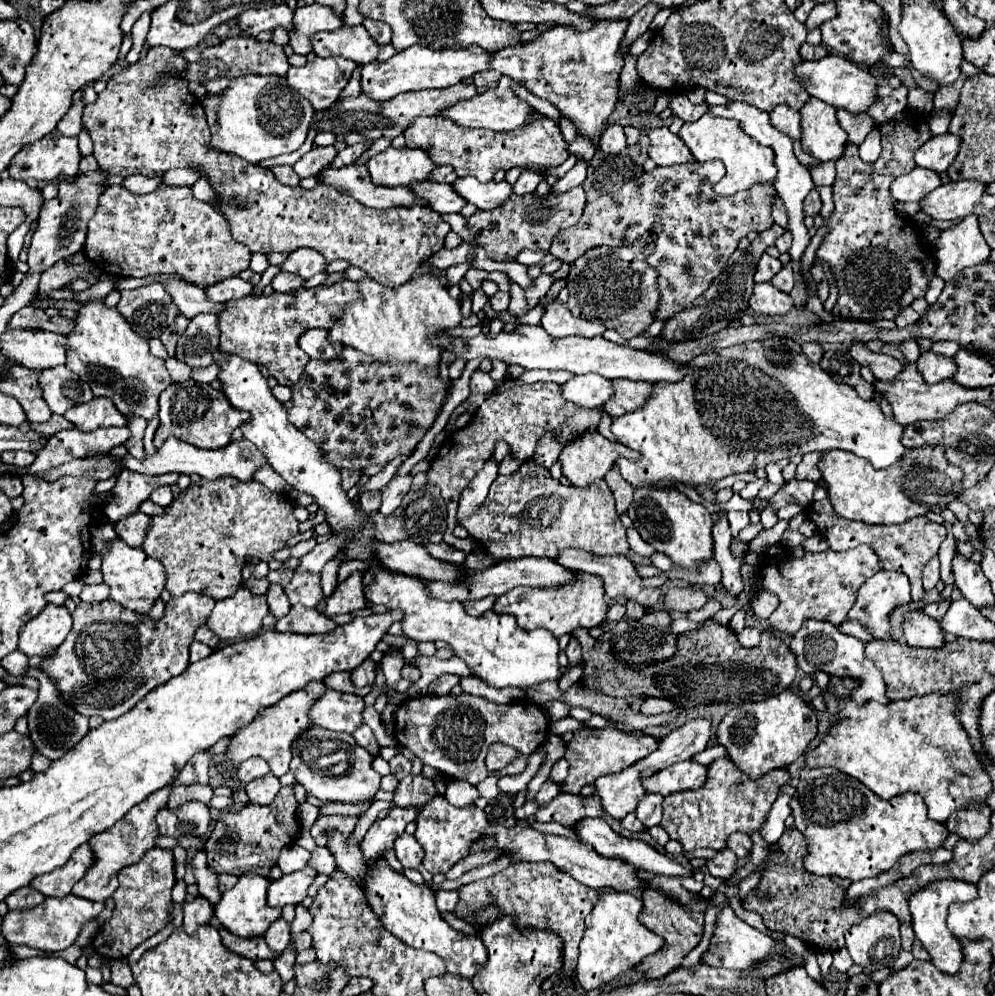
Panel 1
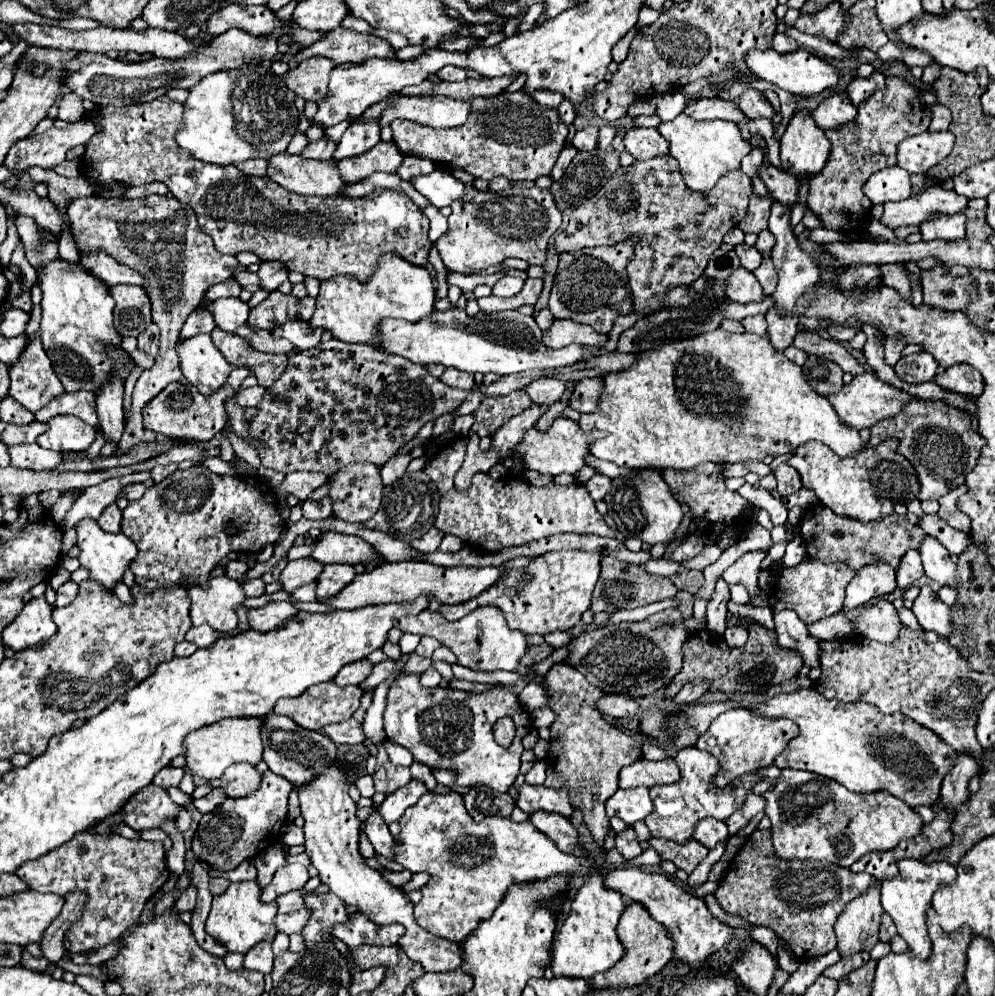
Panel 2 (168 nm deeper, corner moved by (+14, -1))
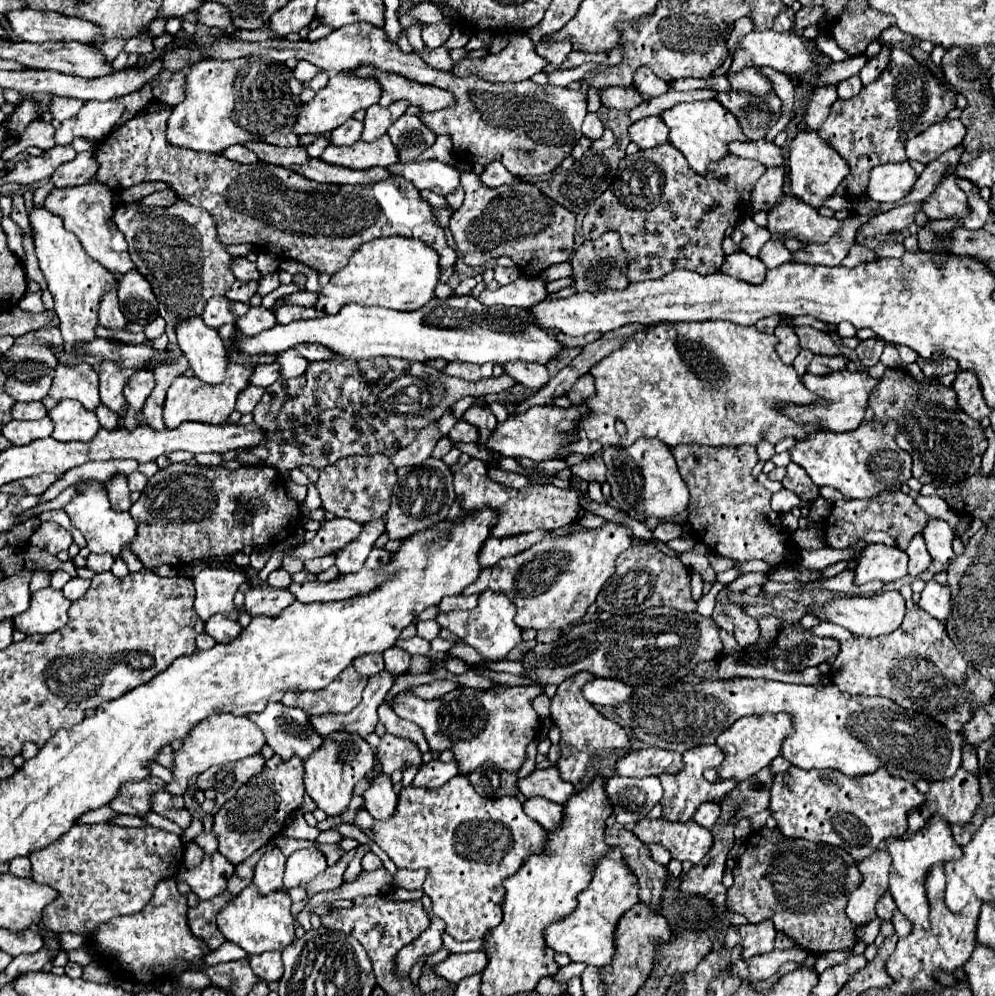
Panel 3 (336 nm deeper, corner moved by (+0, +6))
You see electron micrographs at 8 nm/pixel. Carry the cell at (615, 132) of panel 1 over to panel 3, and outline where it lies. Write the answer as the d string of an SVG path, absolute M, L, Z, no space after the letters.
M587 113L581 131L583 131L583 135L589 137L591 141L595 141L595 139L599 139L599 137L603 135L603 123L599 121L597 113Z

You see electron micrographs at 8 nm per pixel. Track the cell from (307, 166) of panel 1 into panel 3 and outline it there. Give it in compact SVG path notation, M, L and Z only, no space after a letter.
M345 121L343 125L339 125L337 129L331 131L331 143L337 147L345 147L345 145L353 145L361 139L361 131L363 131L363 123L361 121Z

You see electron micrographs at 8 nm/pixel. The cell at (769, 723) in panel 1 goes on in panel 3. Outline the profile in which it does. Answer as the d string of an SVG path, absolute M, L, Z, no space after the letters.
M765 713L765 715L751 715L735 721L729 729L721 733L717 745L725 753L725 761L715 769L719 779L749 779L767 767L777 755L781 755L783 741L793 733L793 717L787 713Z

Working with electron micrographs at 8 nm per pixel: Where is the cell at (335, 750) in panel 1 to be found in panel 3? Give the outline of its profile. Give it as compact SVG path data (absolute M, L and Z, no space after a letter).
M271 703L271 705L267 705L267 709L265 709L263 713L251 713L249 719L251 719L255 725L261 727L261 731L263 731L265 737L267 737L267 745L269 745L283 761L289 761L289 759L295 757L295 755L305 761L315 749L319 749L319 747L325 743L325 737L319 735L319 733L313 729L313 725L311 725L309 717L307 717L307 713L305 713L303 709L299 709L299 707L287 707L287 705L283 705L283 703Z

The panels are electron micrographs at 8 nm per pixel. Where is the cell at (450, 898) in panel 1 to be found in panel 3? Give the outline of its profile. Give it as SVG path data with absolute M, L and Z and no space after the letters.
M457 775L443 787L431 791L405 787L399 795L395 817L391 817L391 821L375 821L373 833L375 843L399 869L429 869L423 891L431 897L433 913L445 921L445 931L455 941L481 939L501 923L501 905L505 899L503 881L517 873L527 857L543 853L549 835L547 829L523 811L523 805L515 797L503 797L497 801L483 799L463 775Z

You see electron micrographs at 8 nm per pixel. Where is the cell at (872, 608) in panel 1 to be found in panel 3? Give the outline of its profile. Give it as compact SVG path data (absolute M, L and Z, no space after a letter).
M883 543L867 545L855 567L855 585L879 579L891 583L907 577L907 553L899 547L889 547Z

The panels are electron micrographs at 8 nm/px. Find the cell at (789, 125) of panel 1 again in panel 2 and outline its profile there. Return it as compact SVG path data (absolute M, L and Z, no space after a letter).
M745 90L739 96L739 108L747 118L773 118L773 106L759 90Z

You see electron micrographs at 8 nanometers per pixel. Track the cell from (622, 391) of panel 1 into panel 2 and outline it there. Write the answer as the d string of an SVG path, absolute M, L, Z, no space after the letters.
M583 378L575 384L569 406L577 412L593 412L597 408L597 398L599 398L601 390L603 390L603 386L601 386L599 378Z

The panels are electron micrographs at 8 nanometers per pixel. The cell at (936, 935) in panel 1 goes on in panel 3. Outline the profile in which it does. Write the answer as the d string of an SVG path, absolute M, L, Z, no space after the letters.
M931 821L927 829L921 829L915 837L909 839L887 839L887 851L893 857L893 871L889 881L889 893L893 895L897 909L911 921L911 925L929 931L929 901L927 901L927 875L933 865L947 863L963 857L961 847L953 841L951 829L945 821Z

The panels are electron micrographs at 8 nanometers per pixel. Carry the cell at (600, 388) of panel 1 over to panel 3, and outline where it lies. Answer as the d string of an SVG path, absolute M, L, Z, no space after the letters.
M511 361L511 365L503 365L503 367L517 383L521 383L523 387L533 389L533 391L545 387L551 379L545 365L535 365L535 363L533 365L523 365L519 361Z

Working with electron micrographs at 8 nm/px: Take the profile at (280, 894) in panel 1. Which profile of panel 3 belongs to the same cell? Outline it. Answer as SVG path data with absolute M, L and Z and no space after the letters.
M301 849L287 859L287 871L283 877L283 889L303 887L327 869L325 855L319 849Z

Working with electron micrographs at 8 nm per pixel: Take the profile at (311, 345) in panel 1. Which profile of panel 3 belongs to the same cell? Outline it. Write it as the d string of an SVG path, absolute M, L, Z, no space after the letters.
M281 307L277 309L275 313L277 321L287 325L287 323L293 323L293 321L301 321L301 319L313 319L313 317L319 317L319 313L313 309L313 307Z

